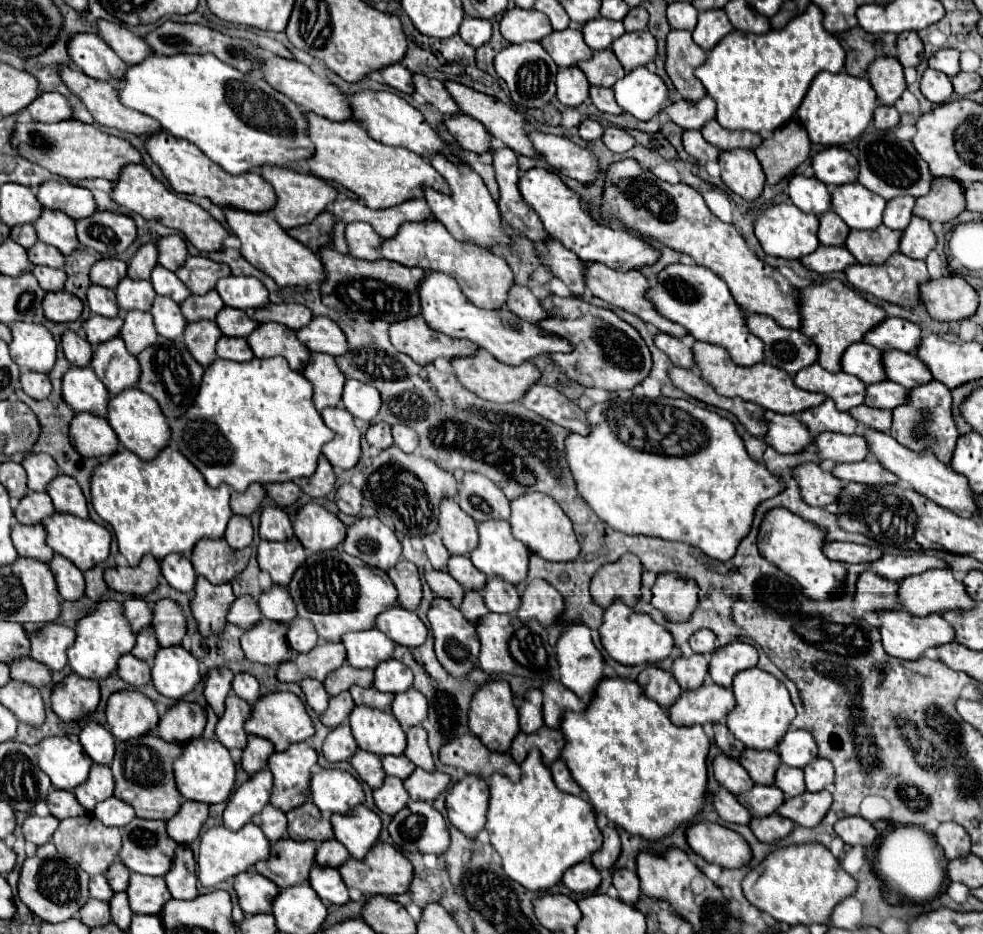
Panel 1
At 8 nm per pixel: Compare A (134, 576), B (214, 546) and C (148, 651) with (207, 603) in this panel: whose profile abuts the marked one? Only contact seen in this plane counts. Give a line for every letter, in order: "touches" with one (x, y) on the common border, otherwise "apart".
A: apart
B: touches (210, 581)
C: apart

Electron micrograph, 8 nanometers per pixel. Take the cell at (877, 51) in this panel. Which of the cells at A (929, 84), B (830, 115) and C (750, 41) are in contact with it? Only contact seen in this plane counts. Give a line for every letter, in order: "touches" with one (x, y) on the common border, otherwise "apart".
A: apart
B: touches (854, 75)
C: touches (842, 49)

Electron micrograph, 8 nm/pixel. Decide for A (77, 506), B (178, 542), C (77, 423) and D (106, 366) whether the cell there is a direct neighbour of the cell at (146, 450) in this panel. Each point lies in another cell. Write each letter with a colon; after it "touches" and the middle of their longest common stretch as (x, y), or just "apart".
A: apart
B: touches (140, 457)
C: touches (113, 430)
D: touches (122, 390)

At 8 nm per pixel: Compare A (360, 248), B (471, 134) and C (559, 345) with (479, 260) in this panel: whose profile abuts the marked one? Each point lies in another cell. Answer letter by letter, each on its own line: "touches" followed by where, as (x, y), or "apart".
A: touches (380, 248)
B: apart
C: touches (462, 291)

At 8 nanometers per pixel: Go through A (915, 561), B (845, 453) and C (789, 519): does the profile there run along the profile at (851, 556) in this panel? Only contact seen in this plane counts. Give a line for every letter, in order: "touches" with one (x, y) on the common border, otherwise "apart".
A: touches (876, 559)
B: apart
C: touches (829, 557)

